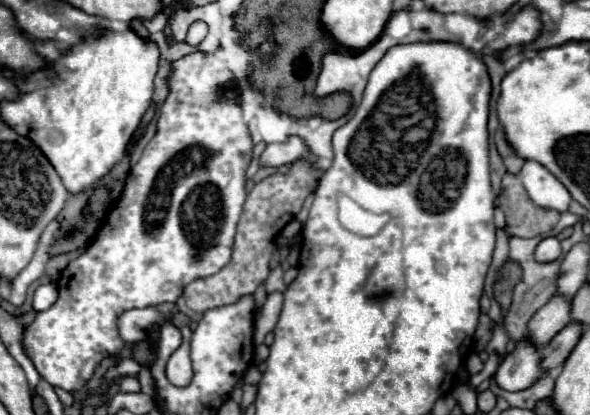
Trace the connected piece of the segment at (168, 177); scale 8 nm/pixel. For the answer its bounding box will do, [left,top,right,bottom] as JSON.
[22,51,254,393]

